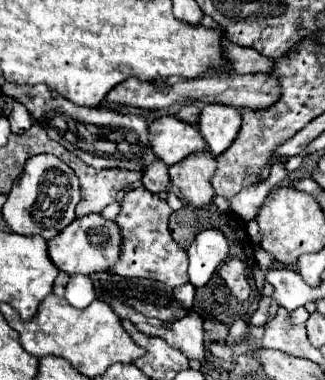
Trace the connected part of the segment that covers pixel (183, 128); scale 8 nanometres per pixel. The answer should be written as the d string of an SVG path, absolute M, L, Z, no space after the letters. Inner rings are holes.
M162 116L150 124L150 144L154 154L168 166L178 164L188 154L208 150L200 130L176 116Z

